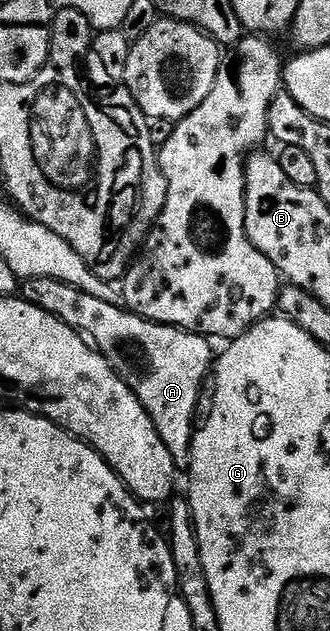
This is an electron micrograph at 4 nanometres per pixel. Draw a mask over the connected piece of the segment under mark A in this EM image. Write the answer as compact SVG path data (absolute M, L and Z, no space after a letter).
M43 276L30 278L19 285L19 295L26 302L54 314L62 322L83 334L94 345L96 351L102 353L110 362L110 366L130 386L130 390L142 402L142 406L150 414L162 442L166 442L166 450L178 462L184 462L192 455L192 438L196 420L196 407L200 404L200 391L204 388L204 379L209 379L210 369L214 364L214 352L205 337L184 328L171 328L168 324L159 324L129 312L127 307L110 306L110 302L102 302L102 298L94 298L94 294L86 294L86 290L70 286L58 278Z

